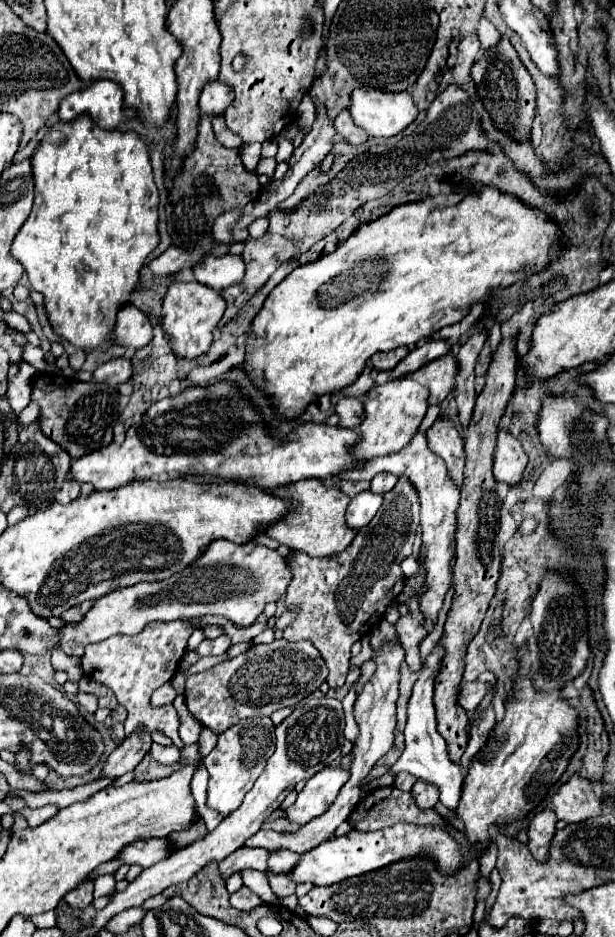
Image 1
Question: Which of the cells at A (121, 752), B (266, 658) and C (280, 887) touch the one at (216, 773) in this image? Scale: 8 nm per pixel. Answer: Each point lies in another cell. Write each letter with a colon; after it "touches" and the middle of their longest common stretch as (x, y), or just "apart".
A: apart
B: touches (242, 720)
C: apart

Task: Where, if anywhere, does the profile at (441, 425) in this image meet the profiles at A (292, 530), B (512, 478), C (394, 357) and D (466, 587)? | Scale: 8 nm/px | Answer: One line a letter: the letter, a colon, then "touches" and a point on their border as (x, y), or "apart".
A: apart
B: apart
C: apart
D: touches (464, 460)

